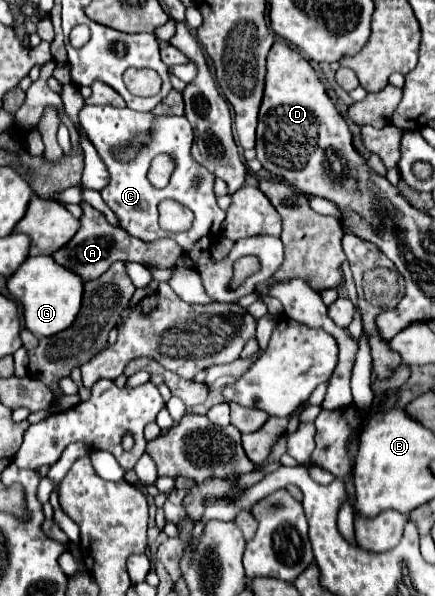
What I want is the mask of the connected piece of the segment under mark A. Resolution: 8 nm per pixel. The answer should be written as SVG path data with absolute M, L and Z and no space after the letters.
M80 202L80 208L82 208L82 218L80 218L78 232L74 234L74 238L66 246L62 246L58 252L54 252L52 258L60 266L70 268L70 272L78 272L78 276L82 276L84 282L100 278L118 260L122 260L122 262L140 262L140 264L148 262L148 264L154 264L158 268L170 268L170 266L176 264L178 256L182 254L180 246L172 238L162 238L162 240L146 244L138 238L132 238L122 228L116 228L116 226L108 224L104 214L100 210L96 210L94 206L90 206L86 202Z

